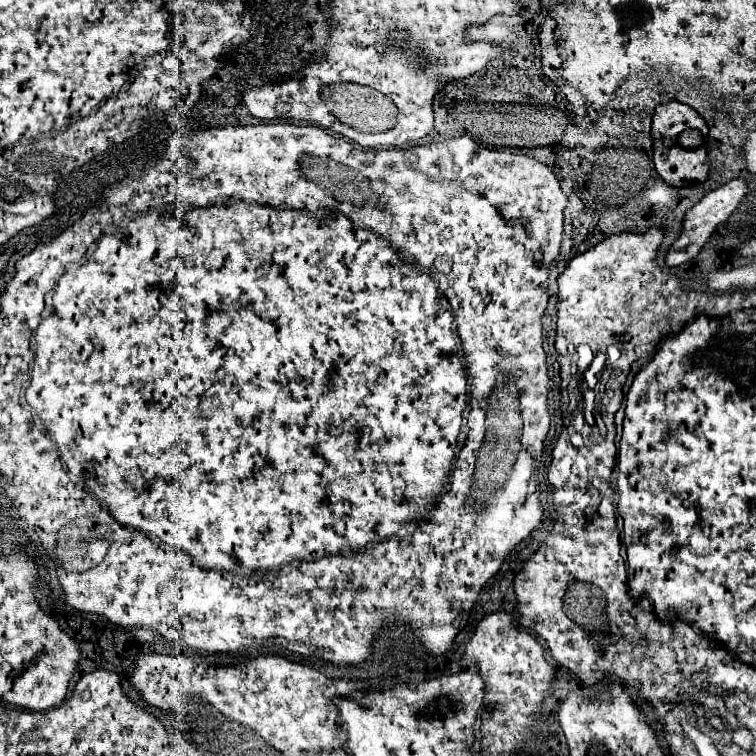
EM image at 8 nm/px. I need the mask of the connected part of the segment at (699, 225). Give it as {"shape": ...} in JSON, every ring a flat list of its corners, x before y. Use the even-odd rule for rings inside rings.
{"shape":[[733,179,723,187,707,193,697,205,693,205,683,219,683,233,675,239,671,249,685,251,685,263,697,257,709,235,719,223,723,223,741,203,747,193,743,179]]}

